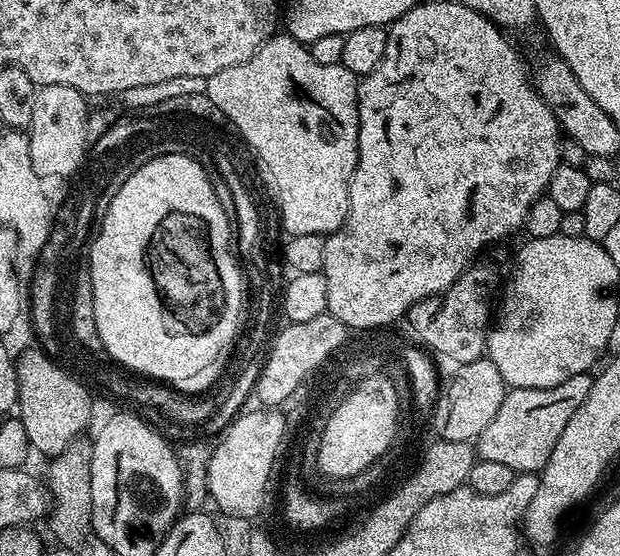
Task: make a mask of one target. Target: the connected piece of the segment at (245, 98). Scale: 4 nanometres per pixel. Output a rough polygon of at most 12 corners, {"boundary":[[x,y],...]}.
{"boundary":[[270,36],[204,93],[289,237],[349,214],[359,77]]}

